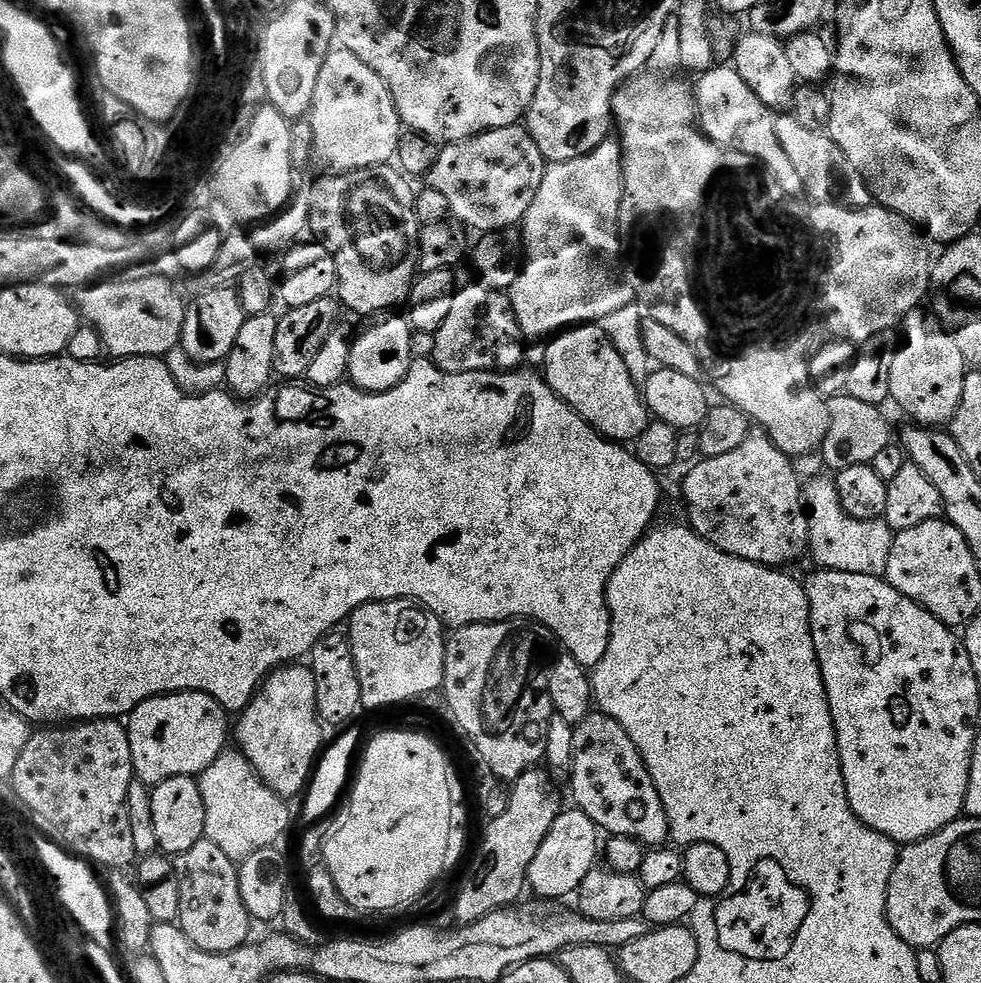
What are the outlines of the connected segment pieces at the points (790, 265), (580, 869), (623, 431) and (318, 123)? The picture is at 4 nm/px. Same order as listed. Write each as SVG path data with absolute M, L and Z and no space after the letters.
M644 78L629 80L612 99L614 124L618 132L620 128L618 139L624 153L623 194L616 230L618 244L613 261L615 270L623 275L626 284L634 290L636 300L645 315L662 322L666 330L674 330L674 334L683 338L690 349L700 352L703 365L728 364L724 373L716 380L717 390L724 395L721 397L739 412L746 414L757 429L762 430L765 436L775 442L778 450L782 450L790 458L797 458L796 456L810 455L815 448L816 451L823 449L826 430L830 430L830 410L825 397L812 385L808 369L811 359L808 352L835 339L851 340L859 346L879 332L890 332L903 325L904 319L923 305L920 303L923 302L924 295L929 295L930 292L934 252L932 256L931 250L928 249L929 241L915 224L894 214L888 208L842 208L839 204L817 204L811 209L807 203L787 195L764 163L750 155L720 148L700 131L696 98L689 85L687 88L682 81L672 80L676 78L640 79Z
M575 806L569 809L569 812L567 809L557 816L556 821L550 826L550 834L546 834L546 842L538 846L534 862L530 862L527 887L531 891L533 888L540 895L537 897L548 902L560 902L556 900L562 899L563 896L571 897L579 892L582 878L586 878L586 874L590 874L590 870L598 864L598 849L602 844L601 833L586 813Z
M573 326L547 341L542 375L548 385L587 422L595 432L613 442L635 442L650 423L650 413L637 381L633 380L622 354L612 345L612 339L595 326Z
M343 50L328 53L322 74L318 74L310 119L314 130L312 151L315 159L320 159L328 167L325 169L336 174L387 165L400 145L402 125L394 98L386 82L382 82L382 78L358 58L358 54Z

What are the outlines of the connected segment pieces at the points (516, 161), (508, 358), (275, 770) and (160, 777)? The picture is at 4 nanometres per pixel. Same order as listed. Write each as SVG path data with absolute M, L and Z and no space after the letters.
M511 124L471 136L462 142L443 145L430 173L430 186L446 198L451 219L457 225L465 229L473 228L476 234L503 233L506 228L523 225L524 216L530 210L530 202L534 202L538 186L542 186L545 167L542 150L538 150L538 142L534 142L527 127Z
M475 282L457 287L454 306L442 322L442 326L436 334L434 342L434 354L432 363L443 372L453 372L454 374L466 374L467 372L511 372L519 369L524 360L524 347L526 341L520 327L516 321L516 315L512 309L512 301L503 291L487 288L483 282Z
M293 662L269 672L268 679L257 688L252 701L239 713L237 720L240 721L237 724L235 721L234 724L234 740L240 743L237 744L239 751L243 752L257 776L261 776L264 784L270 786L270 790L274 790L279 796L299 797L309 783L325 743L324 732L320 729L322 724L316 714L316 675L312 673L311 667Z
M170 692L163 696L152 696L130 713L126 727L135 779L149 786L166 782L166 778L199 777L210 766L210 762L214 762L214 758L218 758L225 751L227 744L224 743L230 740L229 713L224 711L224 707L215 698L204 692Z

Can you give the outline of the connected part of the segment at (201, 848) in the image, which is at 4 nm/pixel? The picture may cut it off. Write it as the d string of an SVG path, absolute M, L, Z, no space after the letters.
M207 838L190 846L186 854L175 857L176 876L180 879L178 886L179 926L198 946L207 952L233 952L249 943L248 924L250 917L246 902L242 902L240 893L240 874L237 865L214 842Z

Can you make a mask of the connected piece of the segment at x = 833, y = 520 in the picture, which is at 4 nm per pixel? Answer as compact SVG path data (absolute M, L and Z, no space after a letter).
M820 476L803 485L804 502L808 513L808 552L821 569L829 568L850 574L870 574L883 577L890 562L893 531L887 520L850 518L838 498L835 479Z

